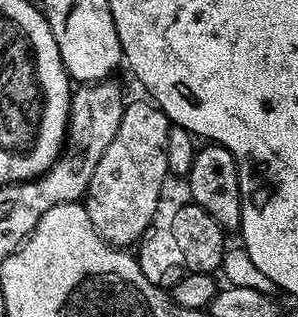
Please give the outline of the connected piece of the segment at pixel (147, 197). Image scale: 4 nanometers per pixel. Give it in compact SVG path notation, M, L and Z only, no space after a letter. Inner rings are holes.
M129 101L125 105L122 124L118 124L114 140L106 144L106 152L102 152L102 160L98 160L94 176L90 176L88 193L82 202L90 224L94 224L100 239L117 248L128 248L139 243L147 226L152 222L162 180L170 173L170 123L155 102L143 101Z

